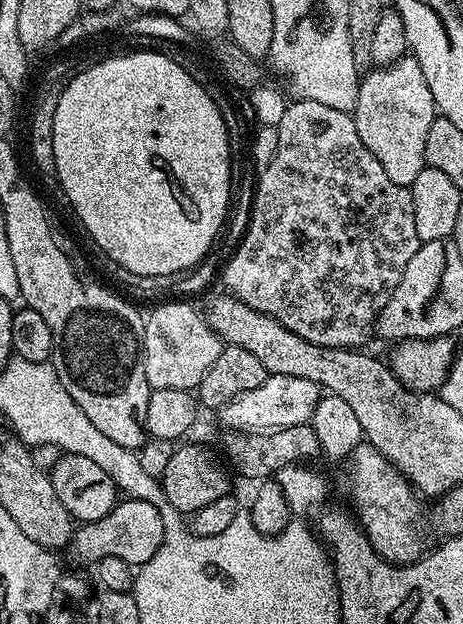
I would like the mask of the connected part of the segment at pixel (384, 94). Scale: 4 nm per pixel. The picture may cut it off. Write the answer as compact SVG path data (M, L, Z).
M399 59L389 67L369 70L361 78L354 112L358 137L362 137L362 145L378 157L378 165L386 169L386 177L390 177L394 185L411 188L414 177L422 173L426 166L426 137L437 117L434 93L430 93L426 73L422 73L422 65L418 65L416 59Z

